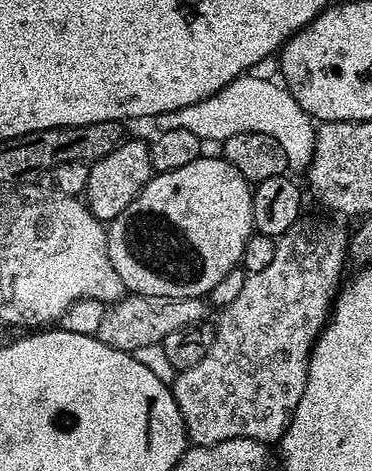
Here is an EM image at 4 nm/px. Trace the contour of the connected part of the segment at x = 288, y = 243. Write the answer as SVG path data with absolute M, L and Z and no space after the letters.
M295 221L288 233L276 240L269 267L246 274L237 299L221 309L219 321L214 322L215 338L209 351L205 351L205 359L176 374L172 393L192 444L212 445L225 439L278 443L283 438L297 403L301 403L311 351L329 320L333 298L341 285L339 276L343 273L343 263L349 259L348 230L343 230L338 225L340 222L335 221Z

